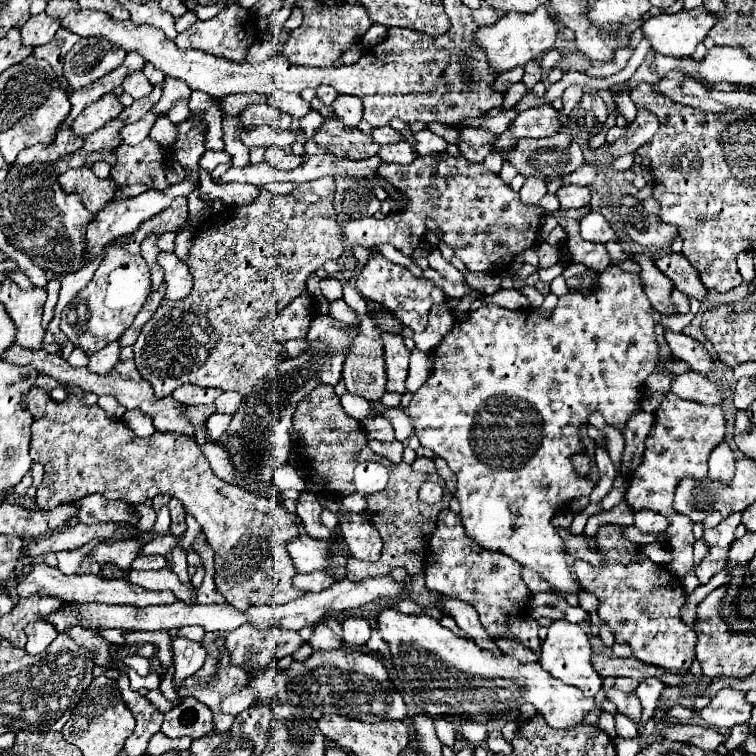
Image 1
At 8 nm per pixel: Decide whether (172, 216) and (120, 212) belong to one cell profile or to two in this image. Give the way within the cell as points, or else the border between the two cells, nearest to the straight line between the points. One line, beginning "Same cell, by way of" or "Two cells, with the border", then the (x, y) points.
Two cells, with the border (126, 239), (139, 228), (142, 222), (148, 221), (151, 217), (158, 215), (168, 206), (171, 206), (177, 197), (187, 198)

